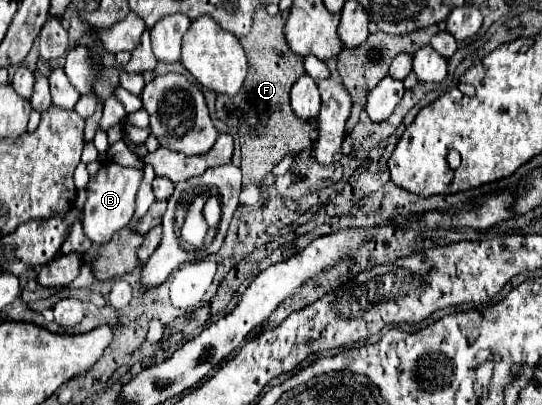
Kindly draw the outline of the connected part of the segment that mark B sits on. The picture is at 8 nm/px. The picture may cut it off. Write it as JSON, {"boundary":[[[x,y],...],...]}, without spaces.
{"boundary":[[[108,162],[100,168],[100,172],[96,174],[96,178],[92,178],[92,182],[88,184],[88,200],[84,206],[84,214],[82,214],[82,228],[84,234],[96,244],[96,246],[104,246],[112,240],[114,234],[118,234],[130,220],[132,212],[134,212],[134,198],[138,192],[142,180],[142,172],[136,168],[124,168],[116,162]]]}

